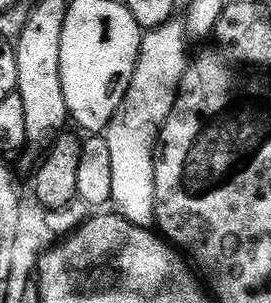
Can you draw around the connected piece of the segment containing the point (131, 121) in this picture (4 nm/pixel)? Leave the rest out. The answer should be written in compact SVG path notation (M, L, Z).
M179 19L161 23L156 29L148 29L142 34L129 87L105 130L110 154L113 209L134 225L147 227L155 219L155 140L159 138L159 128L163 126L163 121L173 107L179 81L187 67L187 45L189 46L189 38L183 31L182 20Z

